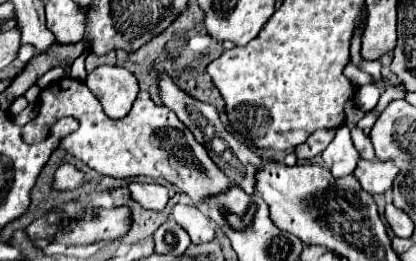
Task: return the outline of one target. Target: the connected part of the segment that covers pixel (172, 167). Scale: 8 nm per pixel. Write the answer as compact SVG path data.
M60 79L40 93L40 115L22 127L22 135L28 143L38 143L46 139L48 127L62 117L80 119L78 131L70 133L62 141L62 149L86 163L90 169L96 169L102 175L110 177L164 177L180 191L184 191L194 203L208 195L226 191L228 179L214 167L214 161L206 155L206 149L196 143L190 135L190 129L164 105L154 105L146 91L138 93L138 99L132 111L124 119L110 119L96 95L78 79Z

